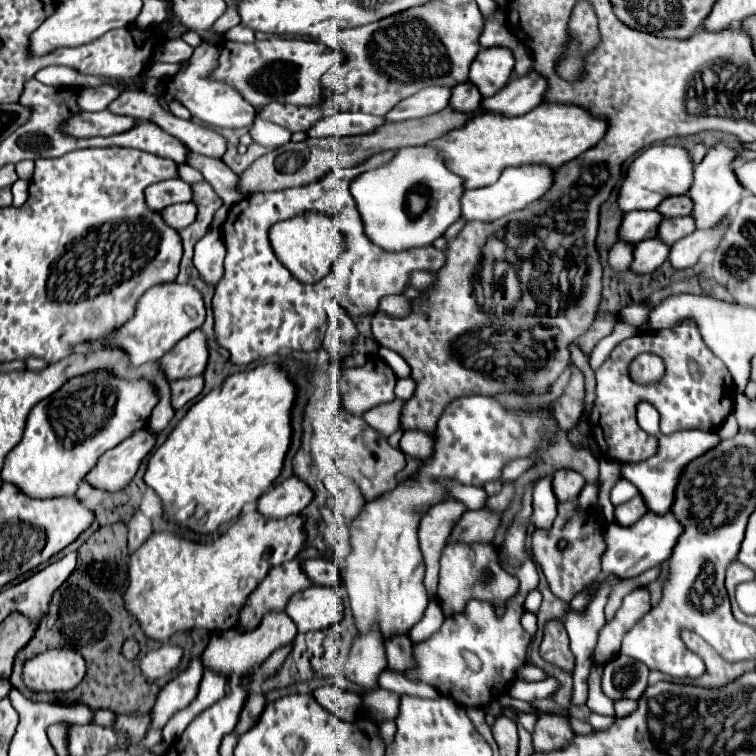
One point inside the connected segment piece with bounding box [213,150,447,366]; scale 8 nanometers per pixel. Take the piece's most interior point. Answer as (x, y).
(260, 308)

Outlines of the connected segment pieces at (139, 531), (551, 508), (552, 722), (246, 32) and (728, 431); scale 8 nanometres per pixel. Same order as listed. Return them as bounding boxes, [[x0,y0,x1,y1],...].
[[127,510,153,554],[531,476,557,528],[533,712,573,752],[224,24,255,43],[717,414,739,439]]

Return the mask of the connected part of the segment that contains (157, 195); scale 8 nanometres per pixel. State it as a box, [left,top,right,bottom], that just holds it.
[145,180,193,212]

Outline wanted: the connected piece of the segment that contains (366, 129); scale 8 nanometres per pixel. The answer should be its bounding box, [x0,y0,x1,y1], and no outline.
[309,112,387,138]

